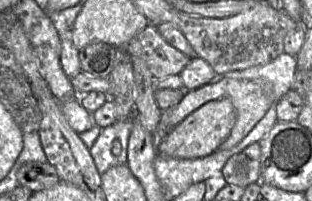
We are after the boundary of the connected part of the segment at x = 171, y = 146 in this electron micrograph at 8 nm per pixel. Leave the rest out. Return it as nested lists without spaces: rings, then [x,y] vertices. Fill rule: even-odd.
[[[229,98],[211,101],[173,128],[157,145],[157,155],[178,159],[207,157],[227,139],[235,125],[236,116],[236,109]]]

